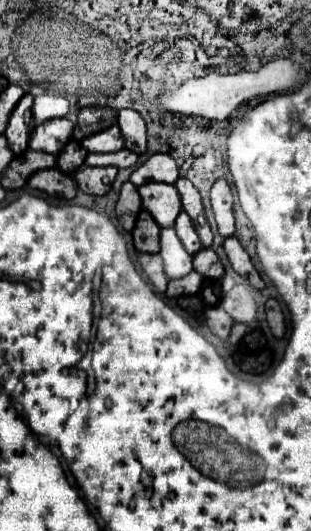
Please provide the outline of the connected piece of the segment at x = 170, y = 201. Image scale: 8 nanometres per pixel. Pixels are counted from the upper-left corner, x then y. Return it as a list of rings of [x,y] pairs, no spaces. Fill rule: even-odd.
[[[149,182],[139,186],[143,208],[155,218],[161,228],[173,226],[177,214],[181,212],[181,196],[175,186]]]

